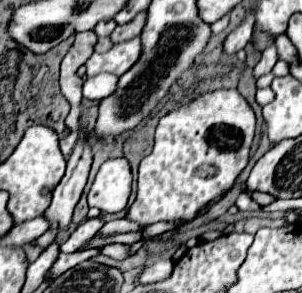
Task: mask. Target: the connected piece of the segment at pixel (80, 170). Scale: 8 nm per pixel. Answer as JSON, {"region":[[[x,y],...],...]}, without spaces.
{"region":[[[79,139],[71,157],[67,159],[67,173],[63,175],[61,183],[53,191],[53,201],[43,213],[45,219],[59,229],[67,229],[73,219],[73,209],[79,203],[79,197],[85,189],[89,167],[93,161],[91,145],[87,139]]]}

